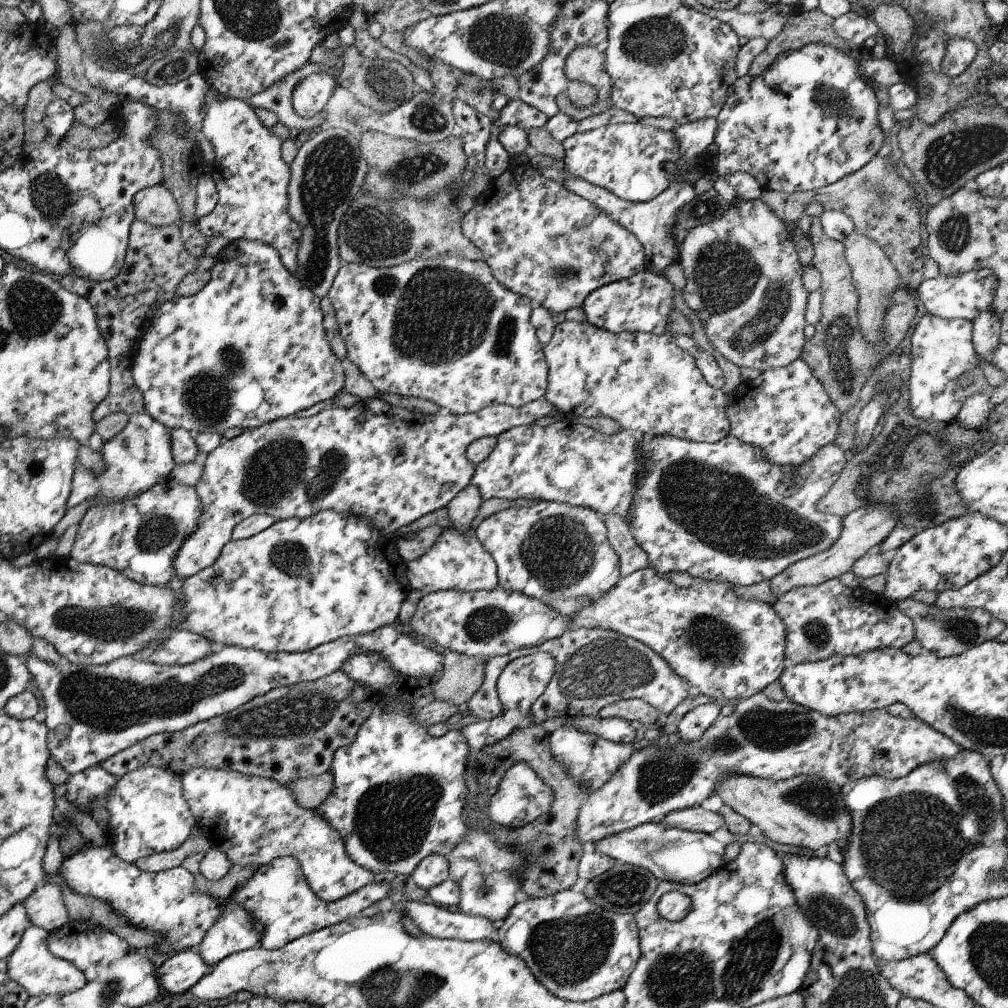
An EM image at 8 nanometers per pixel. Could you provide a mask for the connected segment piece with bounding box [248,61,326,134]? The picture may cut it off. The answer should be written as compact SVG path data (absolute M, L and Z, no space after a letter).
M306 62L300 69L294 70L292 74L288 74L286 78L282 78L276 86L270 86L269 89L257 93L255 97L248 100L248 104L253 108L264 108L274 112L281 123L289 129L296 128L300 132L311 132L312 134L320 130L319 126L326 118L326 112L322 111L313 118L300 118L292 107L292 92L294 86L304 80L313 73L320 71L320 64L314 62Z

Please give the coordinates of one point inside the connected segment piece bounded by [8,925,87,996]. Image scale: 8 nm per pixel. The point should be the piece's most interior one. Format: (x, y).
(32, 965)

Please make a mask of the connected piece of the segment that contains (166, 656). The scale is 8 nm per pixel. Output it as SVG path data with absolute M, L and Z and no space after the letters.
M172 631L148 661L155 665L185 665L203 659L218 646L190 631Z

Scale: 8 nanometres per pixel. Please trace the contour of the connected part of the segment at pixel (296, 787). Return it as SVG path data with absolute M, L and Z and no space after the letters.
M326 772L318 776L307 776L290 781L287 789L295 795L296 802L306 810L315 810L333 791L333 776Z

